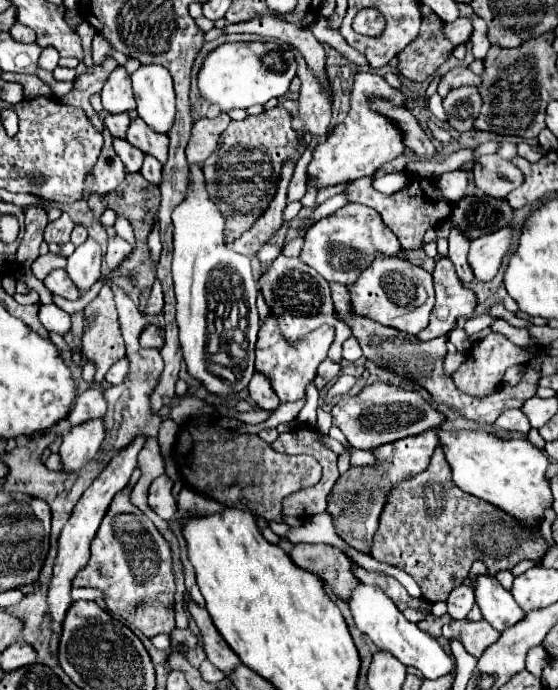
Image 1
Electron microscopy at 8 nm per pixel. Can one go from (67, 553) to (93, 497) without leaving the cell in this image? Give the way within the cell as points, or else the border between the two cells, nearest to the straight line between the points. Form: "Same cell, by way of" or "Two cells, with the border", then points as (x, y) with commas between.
Same cell, by way of (80, 524)

